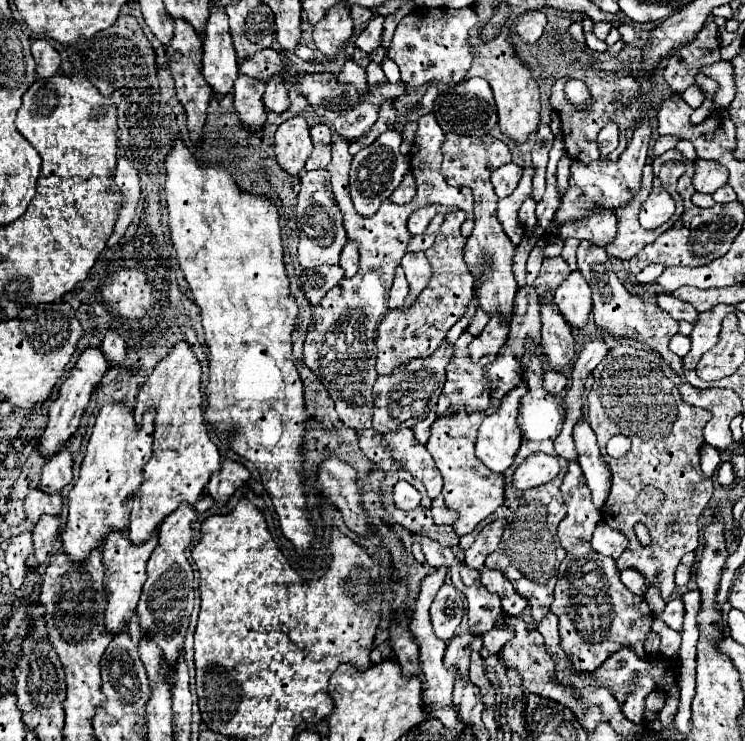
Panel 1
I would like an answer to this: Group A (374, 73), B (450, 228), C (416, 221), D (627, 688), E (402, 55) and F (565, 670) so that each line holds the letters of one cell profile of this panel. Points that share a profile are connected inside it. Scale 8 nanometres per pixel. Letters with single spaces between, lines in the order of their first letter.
A
B
C
D F
E

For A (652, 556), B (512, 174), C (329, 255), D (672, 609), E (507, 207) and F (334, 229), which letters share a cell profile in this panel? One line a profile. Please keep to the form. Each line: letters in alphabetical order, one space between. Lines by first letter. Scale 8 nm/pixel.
A
B
C F
D
E

